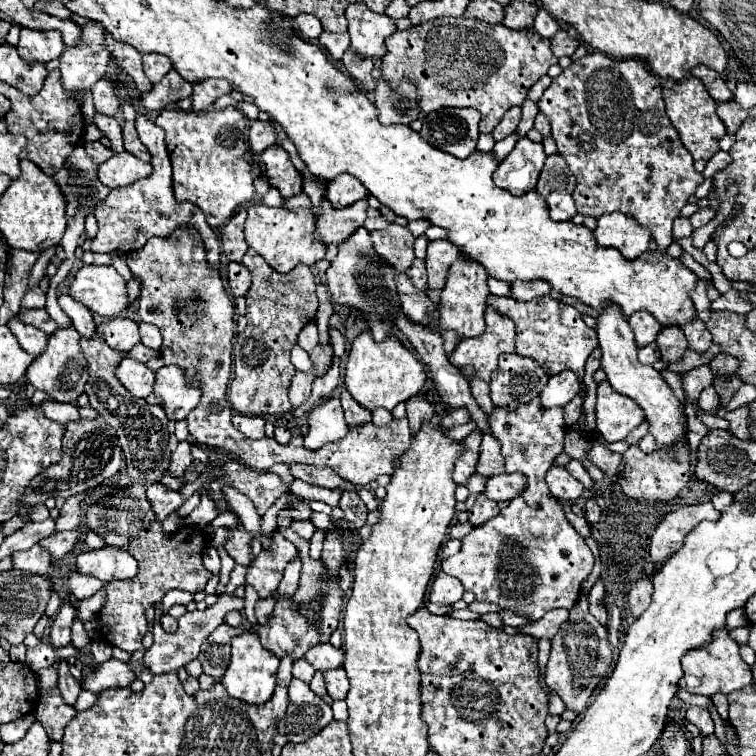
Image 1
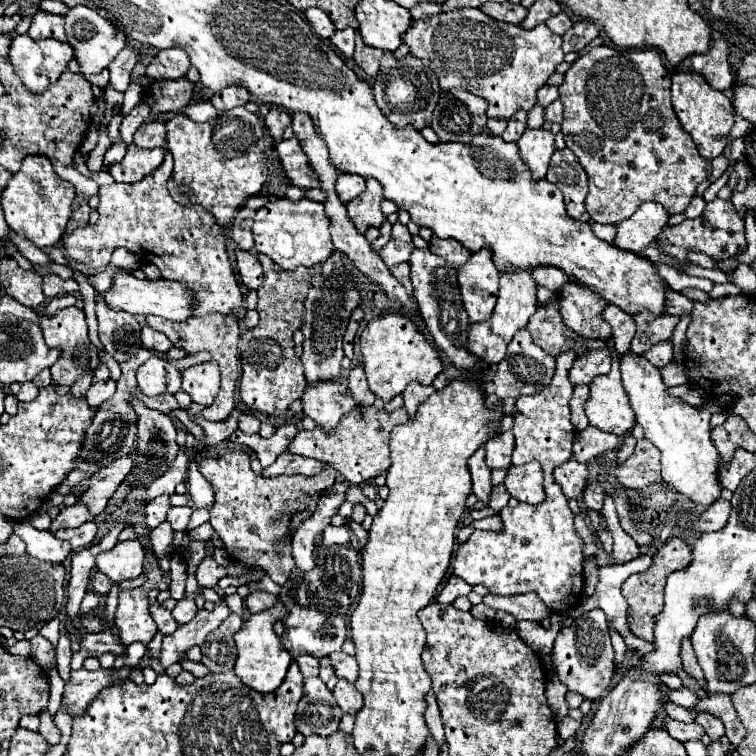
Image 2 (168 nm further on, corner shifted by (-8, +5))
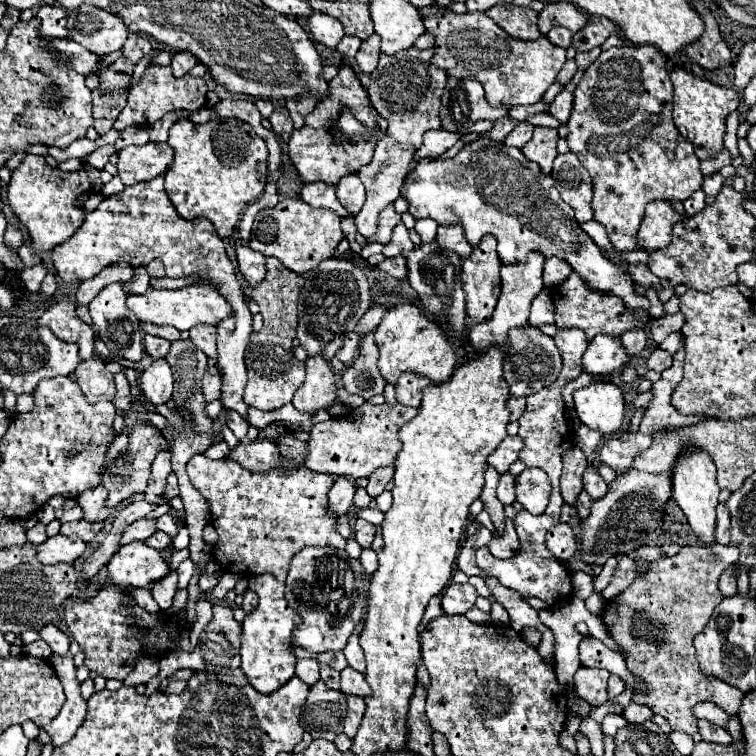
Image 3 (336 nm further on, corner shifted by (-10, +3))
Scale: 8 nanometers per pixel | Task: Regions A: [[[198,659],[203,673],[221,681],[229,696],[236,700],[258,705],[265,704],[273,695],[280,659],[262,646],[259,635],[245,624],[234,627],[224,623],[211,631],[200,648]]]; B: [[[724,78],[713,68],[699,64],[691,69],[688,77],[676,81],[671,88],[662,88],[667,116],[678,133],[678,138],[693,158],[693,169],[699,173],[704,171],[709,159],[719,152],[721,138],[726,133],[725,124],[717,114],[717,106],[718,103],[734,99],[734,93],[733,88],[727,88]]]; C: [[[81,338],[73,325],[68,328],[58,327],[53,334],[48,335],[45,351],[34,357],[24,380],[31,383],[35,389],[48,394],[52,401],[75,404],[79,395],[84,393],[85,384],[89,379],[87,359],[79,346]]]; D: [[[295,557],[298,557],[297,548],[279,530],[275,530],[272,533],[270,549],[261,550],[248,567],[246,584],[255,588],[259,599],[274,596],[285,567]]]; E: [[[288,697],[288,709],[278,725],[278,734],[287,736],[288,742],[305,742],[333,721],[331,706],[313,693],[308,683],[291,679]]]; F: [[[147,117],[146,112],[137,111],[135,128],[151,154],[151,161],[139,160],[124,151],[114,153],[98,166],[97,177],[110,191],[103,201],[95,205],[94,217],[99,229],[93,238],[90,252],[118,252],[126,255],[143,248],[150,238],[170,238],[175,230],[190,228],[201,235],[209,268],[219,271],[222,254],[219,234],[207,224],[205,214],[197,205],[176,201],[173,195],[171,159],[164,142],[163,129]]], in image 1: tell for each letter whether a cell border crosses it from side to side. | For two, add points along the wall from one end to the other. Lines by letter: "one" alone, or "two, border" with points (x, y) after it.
A: two, border (245, 626), (241, 633), (235, 635), (229, 642), (230, 658), (220, 678), (221, 680)
B: two, border (690, 75), (694, 75), (706, 91), (718, 102)
C: one
D: one
E: one
F: two, border (149, 161), (152, 169), (146, 177), (110, 189)

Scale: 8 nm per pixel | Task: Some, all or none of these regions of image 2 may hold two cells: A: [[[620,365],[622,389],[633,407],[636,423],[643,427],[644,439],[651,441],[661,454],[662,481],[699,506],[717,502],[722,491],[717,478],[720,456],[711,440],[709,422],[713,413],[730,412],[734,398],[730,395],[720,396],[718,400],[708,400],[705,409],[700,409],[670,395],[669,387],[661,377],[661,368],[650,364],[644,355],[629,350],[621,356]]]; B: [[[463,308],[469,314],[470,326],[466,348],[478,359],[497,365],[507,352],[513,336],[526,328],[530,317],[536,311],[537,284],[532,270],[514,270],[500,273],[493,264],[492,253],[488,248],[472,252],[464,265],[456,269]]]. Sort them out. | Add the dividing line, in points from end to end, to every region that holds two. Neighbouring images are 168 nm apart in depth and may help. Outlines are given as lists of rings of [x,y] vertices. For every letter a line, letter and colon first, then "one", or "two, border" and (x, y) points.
A: one
B: two, border (500, 273), (496, 301), (492, 313), (485, 320), (470, 324)

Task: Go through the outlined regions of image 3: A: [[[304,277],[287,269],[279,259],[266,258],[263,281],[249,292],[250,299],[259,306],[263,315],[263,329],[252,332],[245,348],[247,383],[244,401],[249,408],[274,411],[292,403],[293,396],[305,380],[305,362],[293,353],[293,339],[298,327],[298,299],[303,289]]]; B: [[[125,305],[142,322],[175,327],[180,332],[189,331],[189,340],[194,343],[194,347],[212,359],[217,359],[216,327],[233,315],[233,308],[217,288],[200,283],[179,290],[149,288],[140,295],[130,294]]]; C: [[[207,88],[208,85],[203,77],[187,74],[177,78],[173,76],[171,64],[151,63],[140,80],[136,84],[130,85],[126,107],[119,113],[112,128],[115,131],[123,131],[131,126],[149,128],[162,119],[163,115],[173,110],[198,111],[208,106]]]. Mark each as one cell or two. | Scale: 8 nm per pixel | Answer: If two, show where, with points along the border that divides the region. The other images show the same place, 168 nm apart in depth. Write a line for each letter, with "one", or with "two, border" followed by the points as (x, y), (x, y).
A: one
B: two, border (215, 328), (211, 324), (199, 323), (188, 330)
C: one

